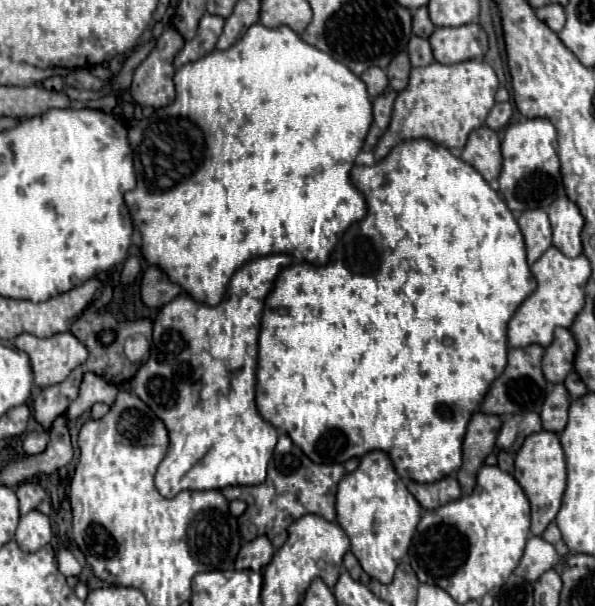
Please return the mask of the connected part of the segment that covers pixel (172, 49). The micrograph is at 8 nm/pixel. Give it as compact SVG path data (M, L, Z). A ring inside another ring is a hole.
M165 30L155 50L141 62L135 70L131 96L141 106L163 108L175 100L175 84L173 84L173 58L183 48L183 36L177 30Z

